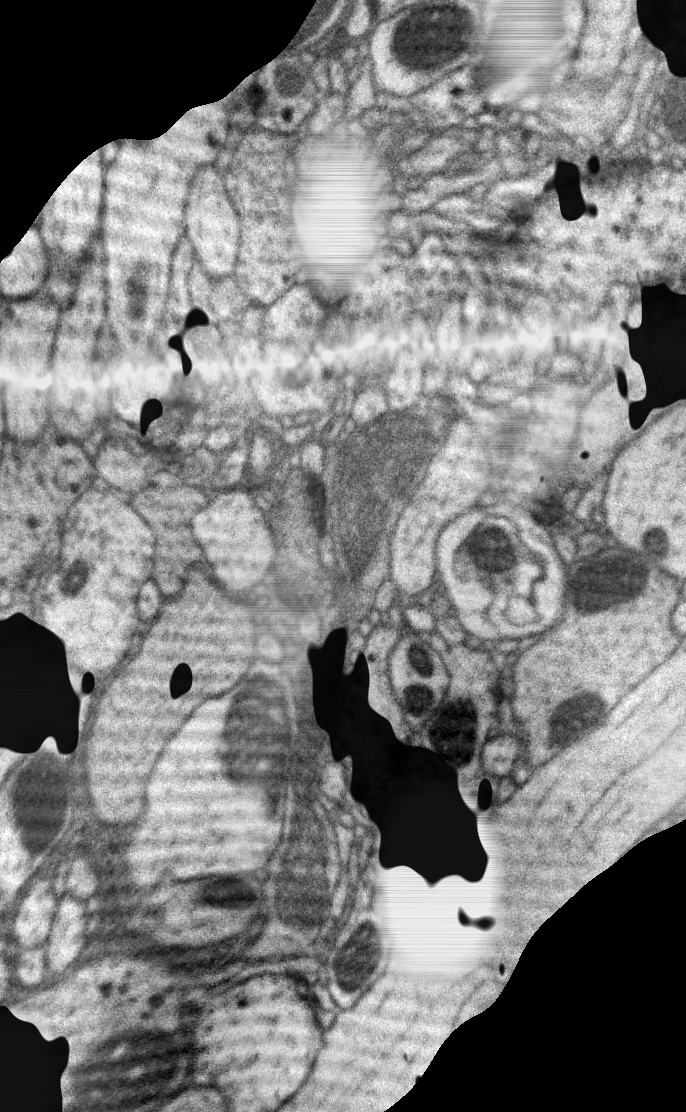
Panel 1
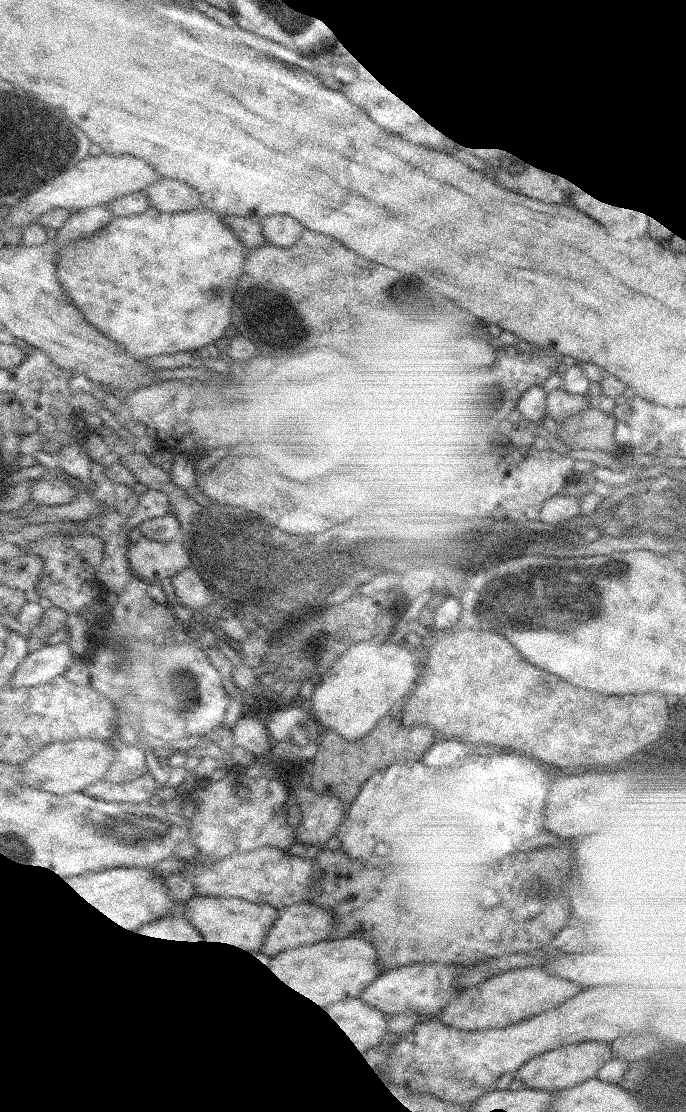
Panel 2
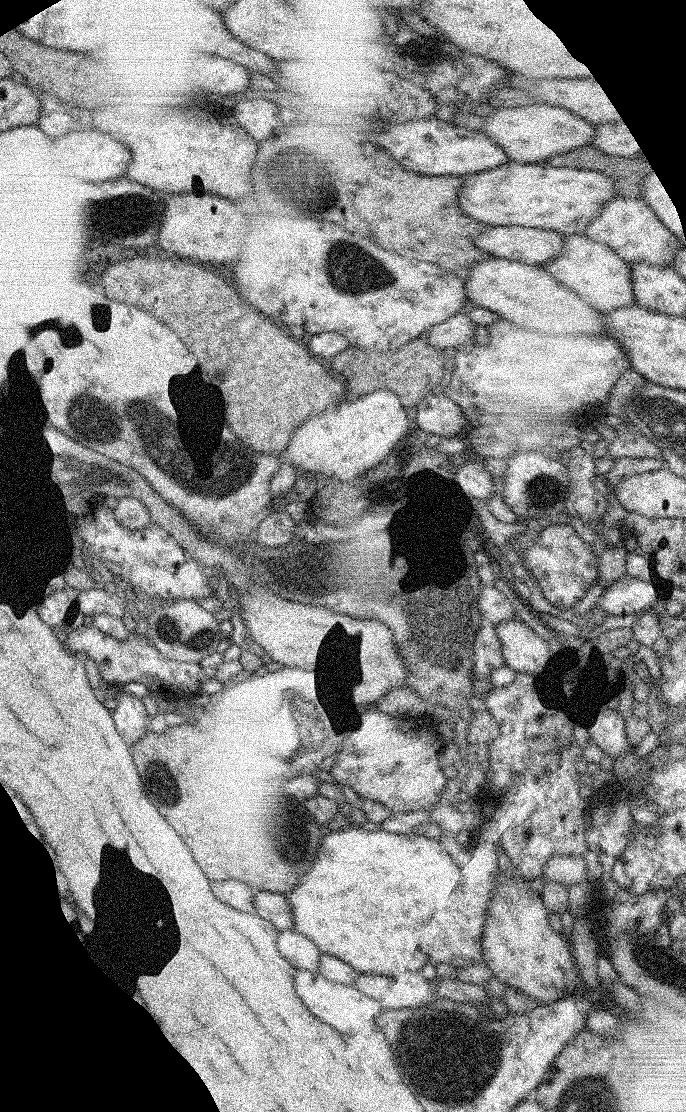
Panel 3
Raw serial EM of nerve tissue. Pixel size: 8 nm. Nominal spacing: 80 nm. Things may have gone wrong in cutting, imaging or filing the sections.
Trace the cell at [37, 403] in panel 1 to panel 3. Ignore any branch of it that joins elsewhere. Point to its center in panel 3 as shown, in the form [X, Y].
[532, 247]

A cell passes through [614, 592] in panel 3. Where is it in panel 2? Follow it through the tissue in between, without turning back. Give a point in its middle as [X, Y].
[39, 667]

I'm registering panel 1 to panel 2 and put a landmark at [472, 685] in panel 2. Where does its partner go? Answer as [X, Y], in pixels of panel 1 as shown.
[200, 644]

